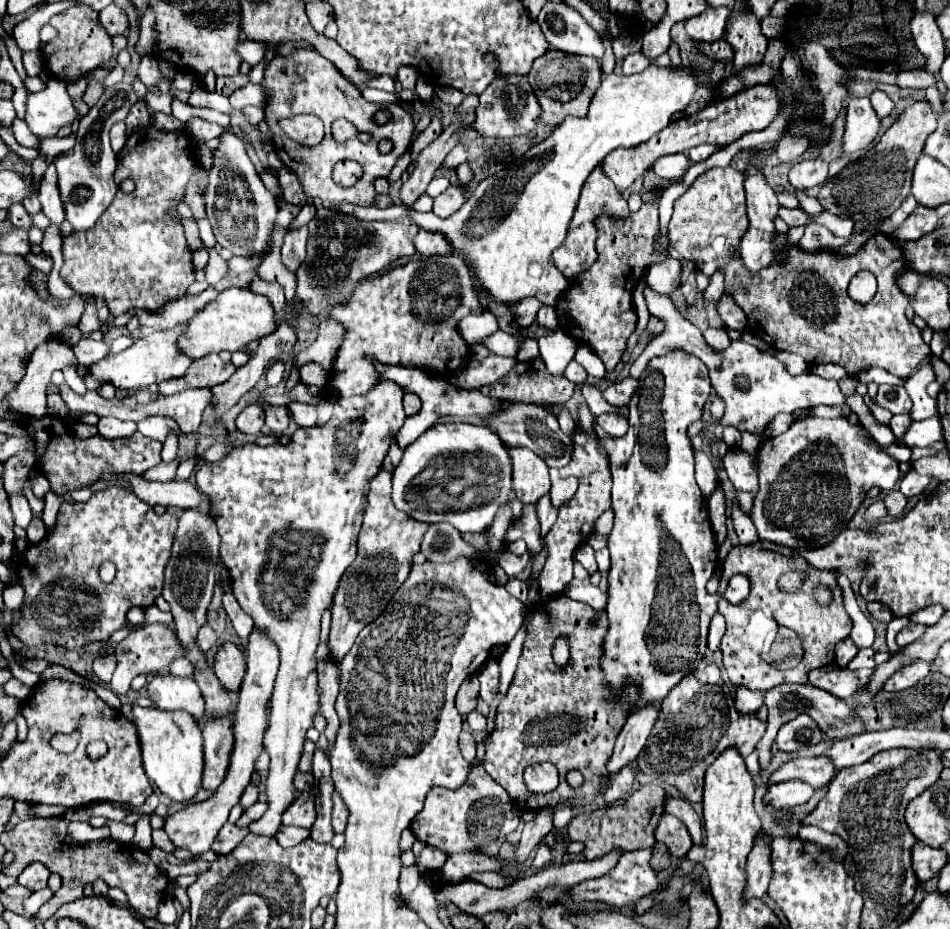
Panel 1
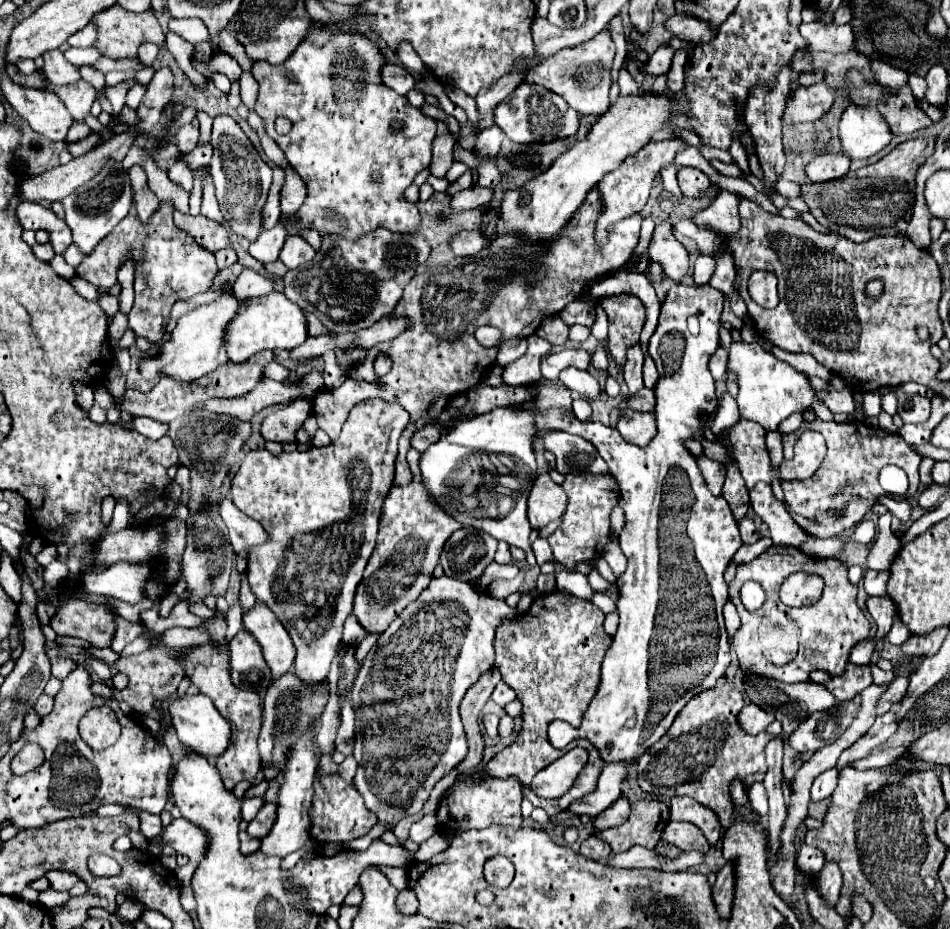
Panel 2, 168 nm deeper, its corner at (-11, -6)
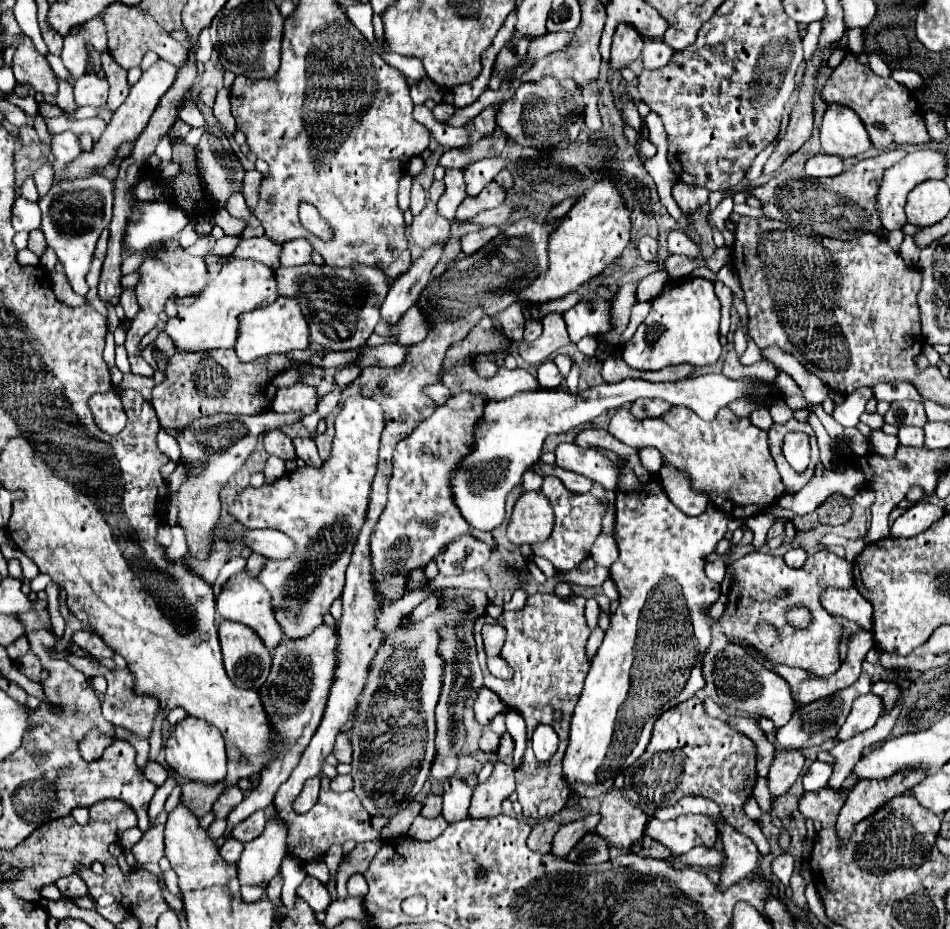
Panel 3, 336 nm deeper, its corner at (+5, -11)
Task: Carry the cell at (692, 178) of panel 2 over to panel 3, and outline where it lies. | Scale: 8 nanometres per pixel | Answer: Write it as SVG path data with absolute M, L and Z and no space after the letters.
M676 183L672 189L672 195L684 215L692 215L708 201L708 189L696 189L696 185Z

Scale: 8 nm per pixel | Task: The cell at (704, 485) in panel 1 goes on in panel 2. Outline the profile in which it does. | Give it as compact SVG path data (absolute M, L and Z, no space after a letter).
M698 456L698 466L700 466L702 476L704 476L708 488L712 490L712 494L720 494L720 484L724 484L724 474L726 474L722 464L708 456Z

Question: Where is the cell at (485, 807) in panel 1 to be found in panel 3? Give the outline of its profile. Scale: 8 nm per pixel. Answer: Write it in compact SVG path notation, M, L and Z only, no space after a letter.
M498 763L490 779L476 787L470 805L470 817L494 817L496 813L502 813L502 801L510 797L514 789L514 767Z

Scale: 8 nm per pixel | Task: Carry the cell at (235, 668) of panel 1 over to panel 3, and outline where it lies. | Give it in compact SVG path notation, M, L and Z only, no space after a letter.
M234 621L220 623L224 667L234 685L260 689L270 673L272 655L254 629Z

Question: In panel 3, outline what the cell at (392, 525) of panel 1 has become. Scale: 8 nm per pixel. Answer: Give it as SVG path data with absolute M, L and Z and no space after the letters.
M470 391L458 393L442 407L436 407L434 415L424 419L414 433L396 447L394 471L388 483L388 503L370 539L376 589L384 597L384 603L404 595L400 593L400 585L404 585L404 573L408 573L408 569L426 565L448 541L470 531L470 525L454 501L450 481L460 469L460 461L472 453L474 429L482 423L486 403L488 397L484 395Z

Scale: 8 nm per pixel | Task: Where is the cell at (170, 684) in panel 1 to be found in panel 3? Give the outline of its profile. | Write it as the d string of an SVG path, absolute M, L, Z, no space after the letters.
M186 717L170 733L164 753L166 753L168 767L180 777L186 777L190 781L204 783L204 785L218 785L226 779L226 751L224 751L222 733L214 725L208 725L206 721Z

